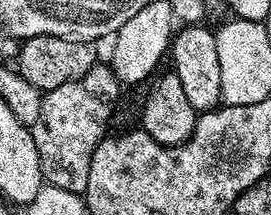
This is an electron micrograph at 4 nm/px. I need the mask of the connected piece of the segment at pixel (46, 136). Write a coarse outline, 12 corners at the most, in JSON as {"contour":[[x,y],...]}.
{"contour":[[110,65],[42,95],[46,185],[86,195],[121,83]]}

